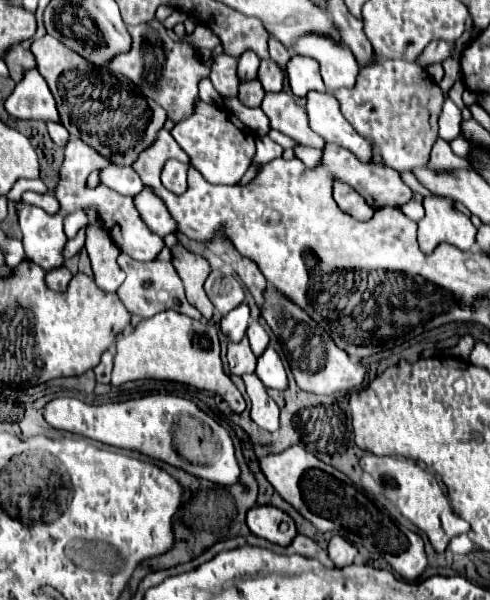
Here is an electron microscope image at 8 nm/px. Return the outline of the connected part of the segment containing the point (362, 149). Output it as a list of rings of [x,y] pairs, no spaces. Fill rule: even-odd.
[[[309,91],[305,101],[307,101],[305,111],[307,111],[309,127],[315,133],[319,133],[327,143],[335,143],[349,149],[351,153],[357,155],[359,161],[363,163],[371,161],[373,155],[371,143],[367,143],[367,139],[363,139],[357,131],[353,131],[351,123],[343,119],[339,103],[331,93]]]

